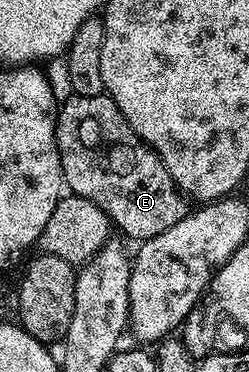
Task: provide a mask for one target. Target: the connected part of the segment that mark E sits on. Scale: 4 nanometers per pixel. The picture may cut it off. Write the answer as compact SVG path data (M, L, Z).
M104 93L93 97L73 95L63 102L56 114L56 146L65 186L75 196L90 199L90 203L96 204L117 230L120 228L126 236L133 237L133 242L149 241L154 235L162 235L166 227L174 227L174 223L184 217L184 194L177 189L160 156L133 131L130 123L126 123L112 97Z

